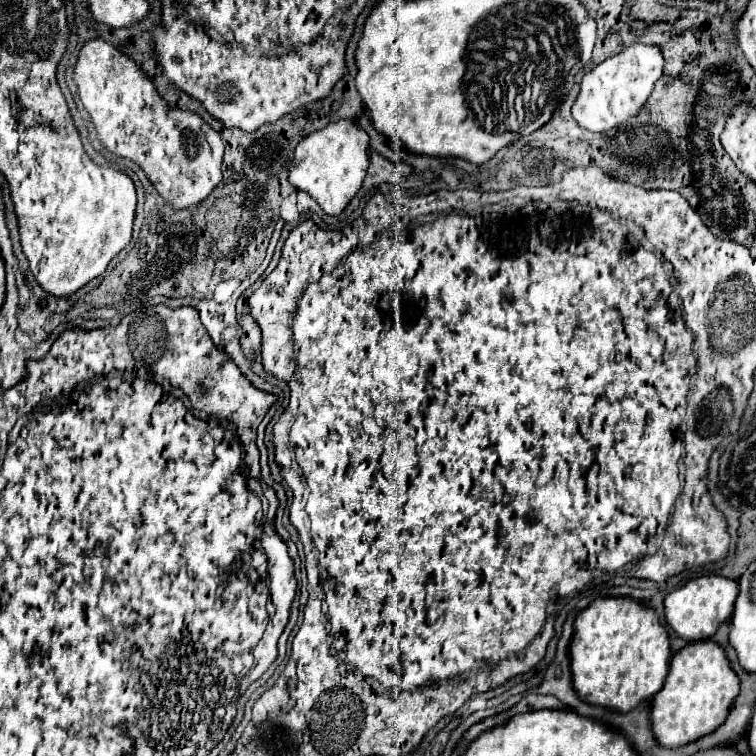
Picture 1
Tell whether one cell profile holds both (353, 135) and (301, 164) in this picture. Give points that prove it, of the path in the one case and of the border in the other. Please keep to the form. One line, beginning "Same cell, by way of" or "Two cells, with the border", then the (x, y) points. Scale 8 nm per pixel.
Same cell, by way of (335, 166)

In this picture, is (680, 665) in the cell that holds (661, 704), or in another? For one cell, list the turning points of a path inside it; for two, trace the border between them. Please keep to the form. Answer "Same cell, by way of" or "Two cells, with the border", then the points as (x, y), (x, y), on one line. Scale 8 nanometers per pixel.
Same cell, by way of (683, 687)

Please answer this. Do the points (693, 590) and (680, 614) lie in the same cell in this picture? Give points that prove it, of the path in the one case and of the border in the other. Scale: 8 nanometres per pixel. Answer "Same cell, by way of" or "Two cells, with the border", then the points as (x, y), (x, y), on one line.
Same cell, by way of (688, 602)

